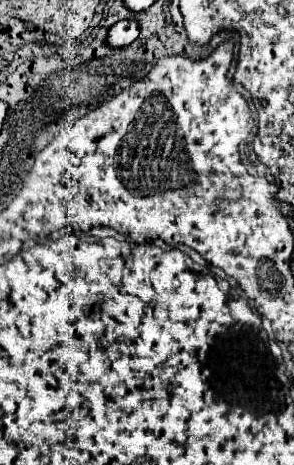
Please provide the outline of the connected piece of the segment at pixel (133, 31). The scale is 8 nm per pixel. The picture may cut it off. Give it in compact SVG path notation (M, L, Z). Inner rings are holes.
M121 20L113 28L109 28L107 42L113 48L123 48L123 46L129 46L131 42L135 42L137 36L139 36L139 22L137 20Z

